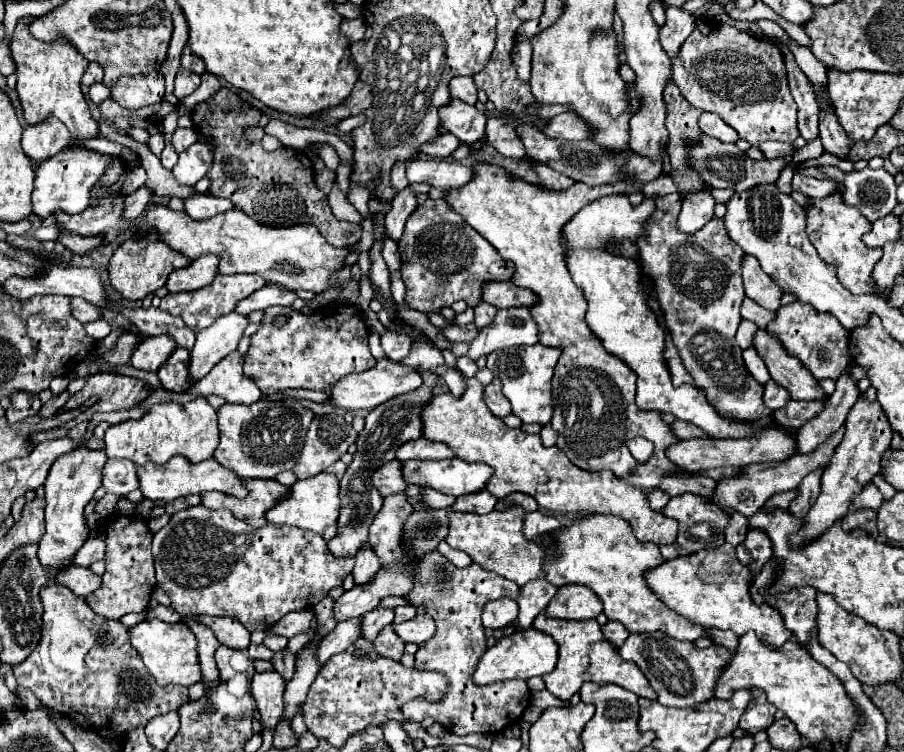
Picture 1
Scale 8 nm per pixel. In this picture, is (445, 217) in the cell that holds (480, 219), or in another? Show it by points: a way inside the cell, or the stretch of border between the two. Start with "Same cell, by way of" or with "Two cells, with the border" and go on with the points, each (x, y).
Two cells, with the border (443, 198), (452, 208), (452, 211), (459, 213), (470, 227), (478, 231), (492, 247), (496, 248), (502, 259), (510, 260), (513, 263)

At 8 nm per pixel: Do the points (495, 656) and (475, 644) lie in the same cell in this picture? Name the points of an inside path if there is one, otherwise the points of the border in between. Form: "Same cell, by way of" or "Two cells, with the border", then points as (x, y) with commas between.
Two cells, with the border (487, 648), (484, 655), (480, 657), (473, 674), (473, 682), (477, 686), (483, 687), (490, 683), (513, 679), (527, 680)

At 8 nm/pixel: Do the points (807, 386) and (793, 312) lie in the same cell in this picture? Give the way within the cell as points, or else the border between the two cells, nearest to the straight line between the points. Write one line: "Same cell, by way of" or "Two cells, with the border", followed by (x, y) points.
Two cells, with the border (766, 329), (778, 338), (781, 346), (784, 346), (788, 354), (797, 357), (818, 380)

